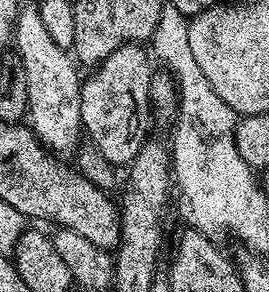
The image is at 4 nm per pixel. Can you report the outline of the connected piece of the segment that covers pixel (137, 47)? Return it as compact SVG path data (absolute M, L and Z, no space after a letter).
M133 43L118 47L92 73L83 78L80 87L82 119L80 120L87 140L109 160L114 167L127 167L138 151L149 140L148 116L154 110L150 99L150 87L154 76L153 58L143 44Z

